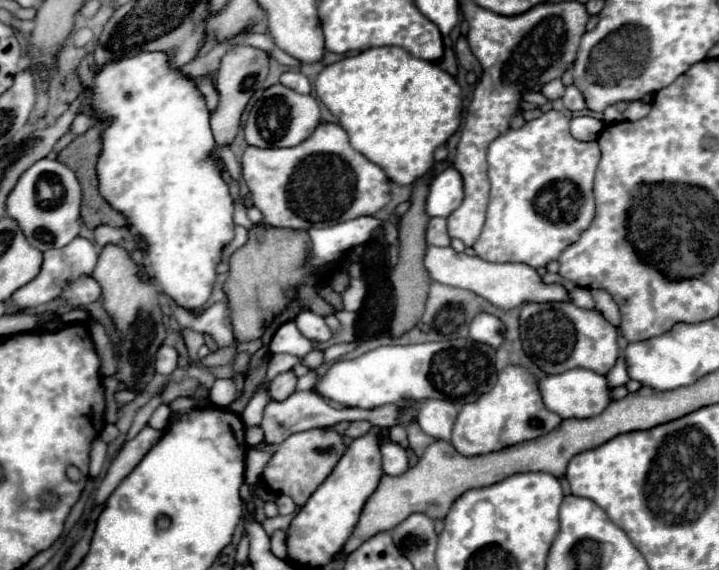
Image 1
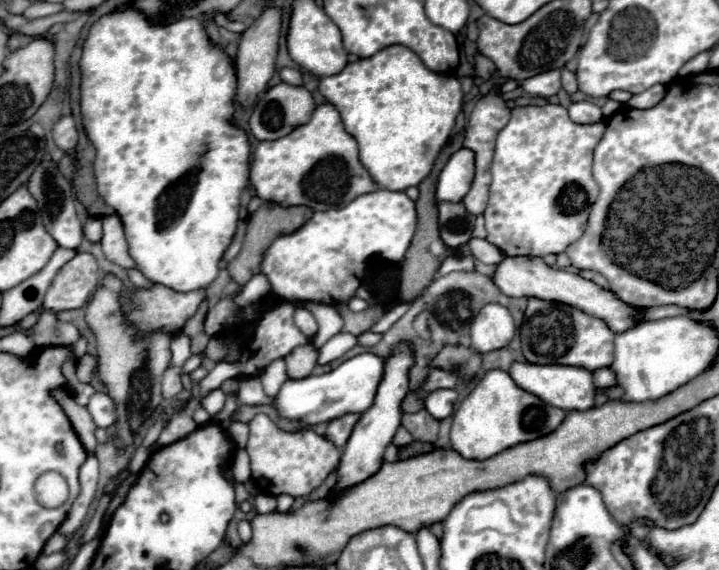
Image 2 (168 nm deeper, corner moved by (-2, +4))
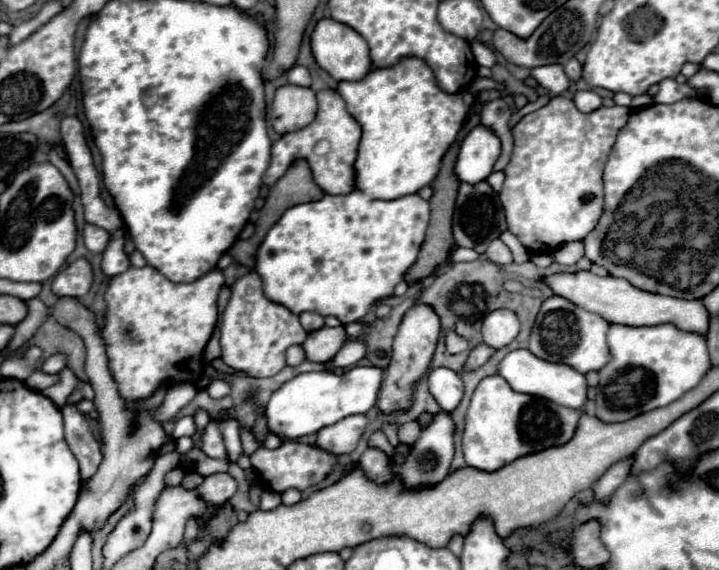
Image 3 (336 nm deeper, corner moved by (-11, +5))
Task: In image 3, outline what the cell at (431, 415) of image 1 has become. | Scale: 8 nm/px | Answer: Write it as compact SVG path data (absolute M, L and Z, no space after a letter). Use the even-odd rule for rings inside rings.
M433 368L429 372L429 392L445 412L453 412L463 398L463 382L451 368Z

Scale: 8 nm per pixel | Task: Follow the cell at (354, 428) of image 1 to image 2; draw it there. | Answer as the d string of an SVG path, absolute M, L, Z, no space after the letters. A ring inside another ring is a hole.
M342 415L342 419L334 419L328 423L328 429L326 429L326 439L330 439L336 447L344 447L344 443L348 441L356 421L360 419L360 415Z

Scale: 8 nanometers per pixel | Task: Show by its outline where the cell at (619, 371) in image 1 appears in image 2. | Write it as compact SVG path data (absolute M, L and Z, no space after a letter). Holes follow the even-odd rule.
M604 367L604 369L594 371L594 383L600 389L608 389L610 383L614 383L614 371L610 371L610 367Z

